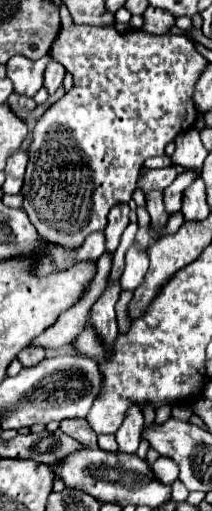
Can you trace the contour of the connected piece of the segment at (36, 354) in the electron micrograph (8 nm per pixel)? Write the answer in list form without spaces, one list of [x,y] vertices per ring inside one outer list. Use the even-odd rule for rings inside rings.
[[[26,347],[24,351],[18,353],[18,361],[22,363],[22,367],[34,367],[44,359],[44,349],[40,347]]]

